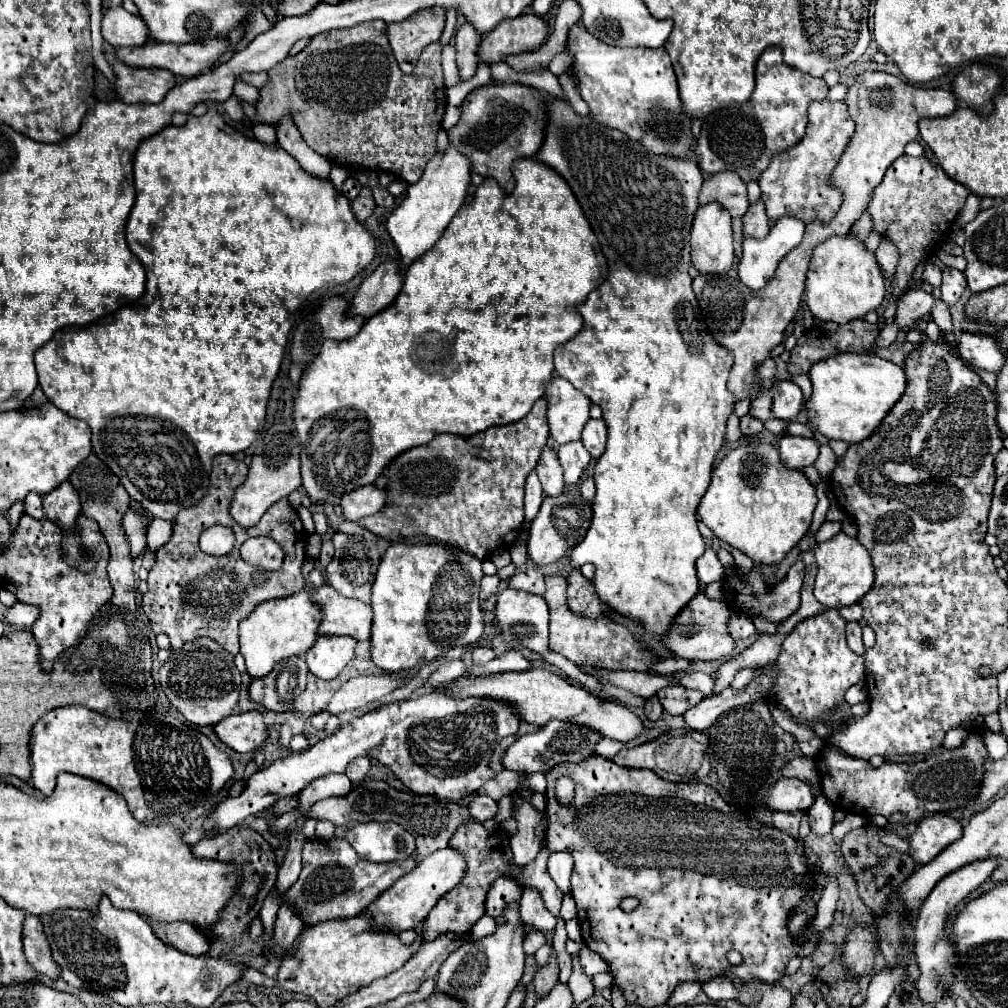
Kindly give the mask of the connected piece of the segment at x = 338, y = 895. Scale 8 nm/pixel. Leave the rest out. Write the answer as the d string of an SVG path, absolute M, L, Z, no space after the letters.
M330 839L330 841L308 841L302 851L302 865L304 867L298 881L290 887L284 899L296 907L304 923L316 925L322 921L346 919L354 917L356 913L362 913L394 881L410 873L416 867L416 861L404 859L390 863L372 863L360 859L346 839Z

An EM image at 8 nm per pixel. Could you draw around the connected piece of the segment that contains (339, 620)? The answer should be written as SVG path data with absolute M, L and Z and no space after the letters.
M328 583L322 587L310 587L310 601L322 611L318 635L350 635L358 641L366 641L370 637L370 605L342 597Z

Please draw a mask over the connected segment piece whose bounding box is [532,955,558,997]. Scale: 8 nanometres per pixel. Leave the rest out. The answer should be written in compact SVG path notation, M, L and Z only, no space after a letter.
M552 955L550 963L546 967L540 967L534 975L534 987L536 987L536 993L538 997L544 997L552 987L554 983L558 981L558 965L556 965L556 955Z

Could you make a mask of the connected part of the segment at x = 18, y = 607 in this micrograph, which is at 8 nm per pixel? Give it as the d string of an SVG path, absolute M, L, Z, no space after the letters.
M16 603L14 607L10 607L4 613L6 623L16 625L16 627L30 627L36 619L38 619L38 609L34 609L34 605L26 605L26 603Z

